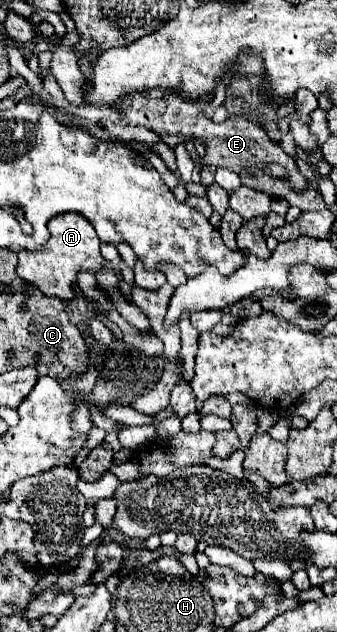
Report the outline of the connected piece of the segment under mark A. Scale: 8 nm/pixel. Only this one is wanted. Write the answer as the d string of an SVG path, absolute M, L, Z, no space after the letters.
M60 213L50 219L48 229L50 229L50 239L42 249L18 251L16 273L20 279L38 287L46 295L58 297L62 301L72 301L74 299L72 277L76 277L78 269L88 269L96 273L104 261L100 255L100 239L96 235L96 229L80 213Z

